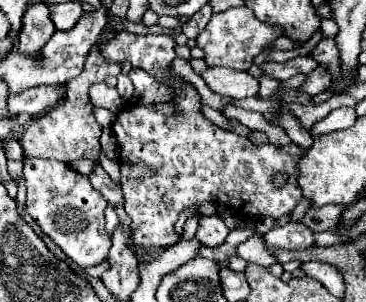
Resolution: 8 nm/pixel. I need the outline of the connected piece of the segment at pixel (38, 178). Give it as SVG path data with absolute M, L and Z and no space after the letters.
M24 158L24 182L26 212L72 262L76 262L80 268L88 268L106 260L112 246L110 236L104 230L104 210L108 202L104 202L104 198L92 190L86 176L72 170L64 162Z

